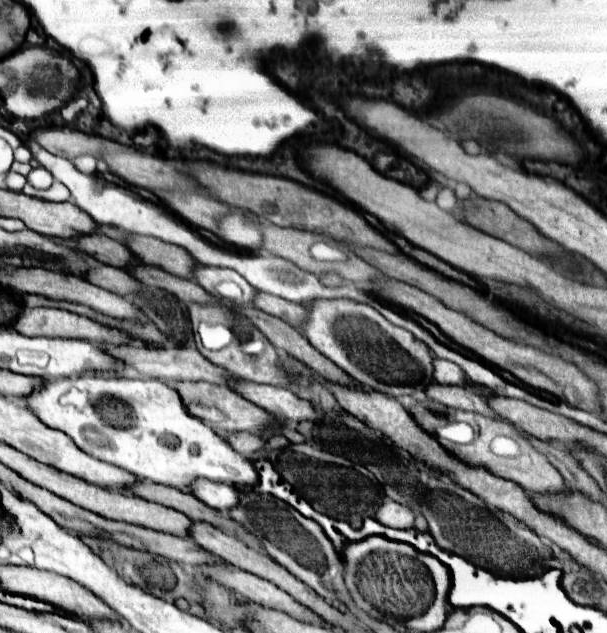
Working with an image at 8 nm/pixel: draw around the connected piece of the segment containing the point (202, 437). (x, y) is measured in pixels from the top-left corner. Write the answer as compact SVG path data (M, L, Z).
M73 376L71 380L45 380L31 396L29 408L37 418L65 432L83 452L129 470L157 484L183 488L195 478L209 478L231 486L257 484L253 462L235 452L225 438L191 416L179 394L155 378L101 378Z

